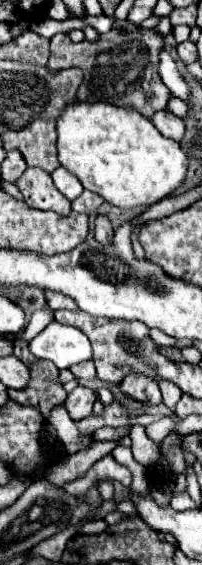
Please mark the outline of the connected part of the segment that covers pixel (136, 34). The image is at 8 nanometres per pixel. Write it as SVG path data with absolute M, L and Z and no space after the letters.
M116 20L114 28L108 34L100 36L96 44L72 44L66 34L56 34L50 40L50 60L46 66L50 70L64 70L64 68L78 66L84 72L84 82L78 88L78 102L104 100L120 108L136 110L150 120L154 112L166 108L170 98L170 92L168 88L164 88L164 82L160 80L160 74L158 74L158 50L162 48L162 44L164 44L164 38L158 36L154 30L140 30L138 26L128 24L126 20Z

